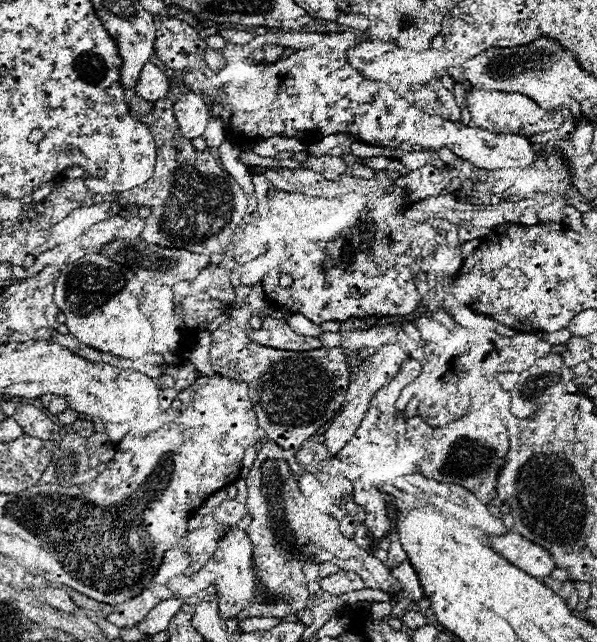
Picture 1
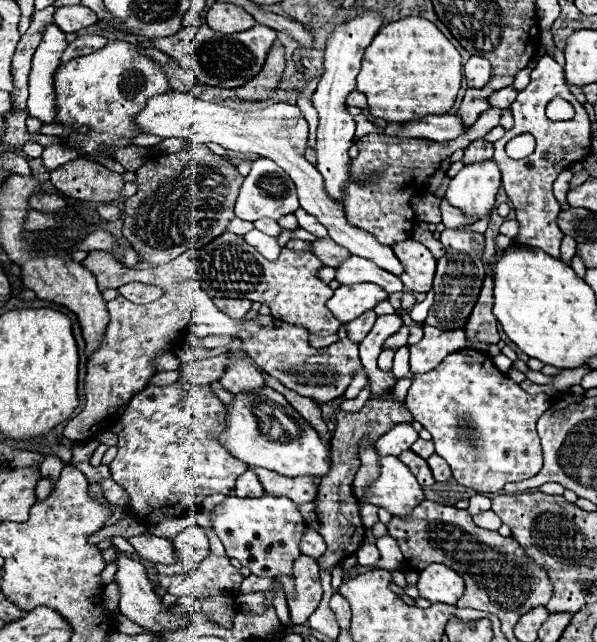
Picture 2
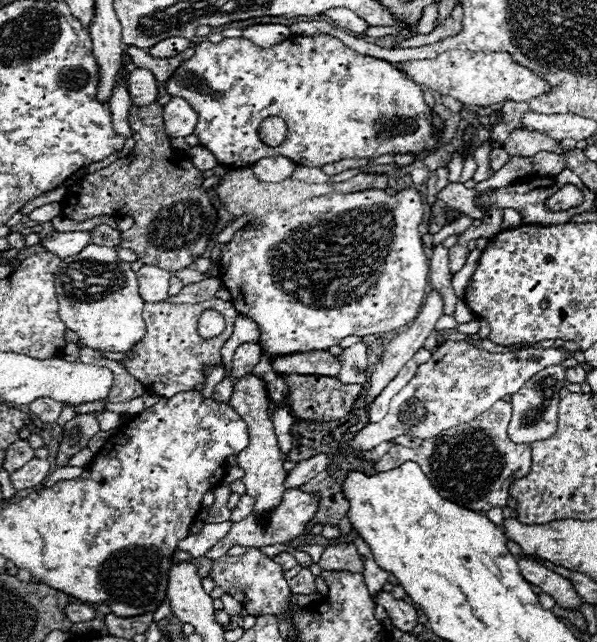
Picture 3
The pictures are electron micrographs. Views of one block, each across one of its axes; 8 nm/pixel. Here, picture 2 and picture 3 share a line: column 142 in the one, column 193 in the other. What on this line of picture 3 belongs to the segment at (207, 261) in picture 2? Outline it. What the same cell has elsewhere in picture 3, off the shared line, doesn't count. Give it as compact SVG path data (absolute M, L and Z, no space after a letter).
M182 268L178 272L174 272L184 284L194 284L194 282L200 282L204 280L204 274L200 274L198 270L192 270L192 268Z

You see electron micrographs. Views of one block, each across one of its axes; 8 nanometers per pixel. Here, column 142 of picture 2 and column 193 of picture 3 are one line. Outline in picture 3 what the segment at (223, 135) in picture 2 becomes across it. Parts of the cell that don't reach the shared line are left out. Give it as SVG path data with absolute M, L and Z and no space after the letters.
M172 98L164 106L164 128L170 138L190 136L196 128L198 112L184 100L184 98Z

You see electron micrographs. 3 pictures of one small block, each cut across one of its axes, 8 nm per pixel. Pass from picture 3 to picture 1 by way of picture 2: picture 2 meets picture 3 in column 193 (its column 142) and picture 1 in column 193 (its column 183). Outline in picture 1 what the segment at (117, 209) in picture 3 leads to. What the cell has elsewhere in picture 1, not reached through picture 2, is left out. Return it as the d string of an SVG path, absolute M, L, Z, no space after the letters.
M134 96L130 100L130 112L140 124L146 124L154 136L158 144L158 156L152 178L130 192L116 194L118 206L150 208L150 216L146 218L144 230L140 232L140 238L146 244L196 252L204 256L222 254L246 214L248 194L244 194L240 186L222 172L210 154L192 150L190 140L180 136L170 108L172 102L168 98L146 102L140 96Z

